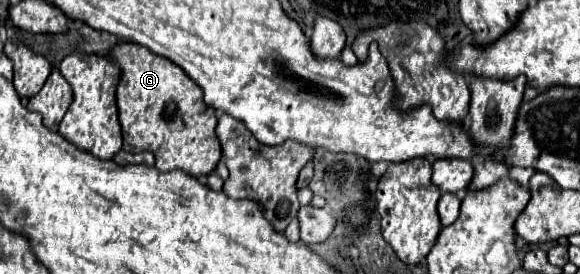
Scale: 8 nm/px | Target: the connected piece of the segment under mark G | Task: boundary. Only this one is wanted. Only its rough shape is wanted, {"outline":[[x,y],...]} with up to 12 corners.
{"outline":[[116,45],[128,153],[210,175],[216,111],[176,63]]}

